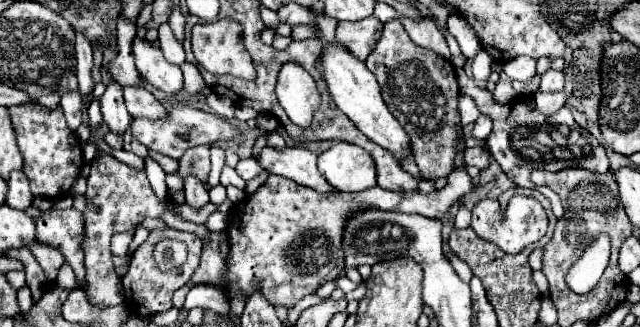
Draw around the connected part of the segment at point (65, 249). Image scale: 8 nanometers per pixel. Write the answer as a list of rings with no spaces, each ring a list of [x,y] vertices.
[[[48,210],[36,220],[36,242],[54,244],[75,272],[79,288],[84,287],[84,214],[68,210]]]

